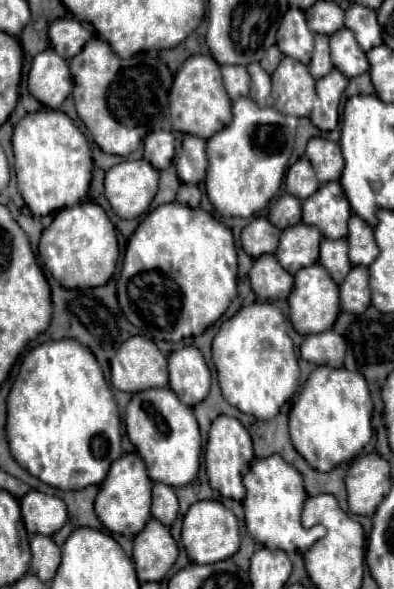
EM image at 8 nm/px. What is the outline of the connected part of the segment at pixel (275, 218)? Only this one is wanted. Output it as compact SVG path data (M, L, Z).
M291 194L279 196L277 202L271 206L269 222L273 226L277 226L279 230L285 230L287 226L299 224L301 222L301 200Z

